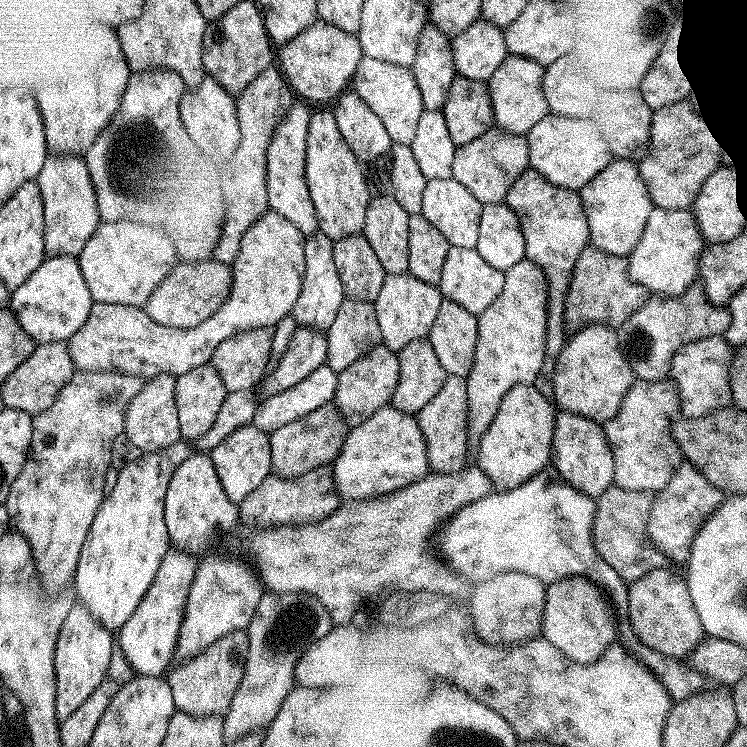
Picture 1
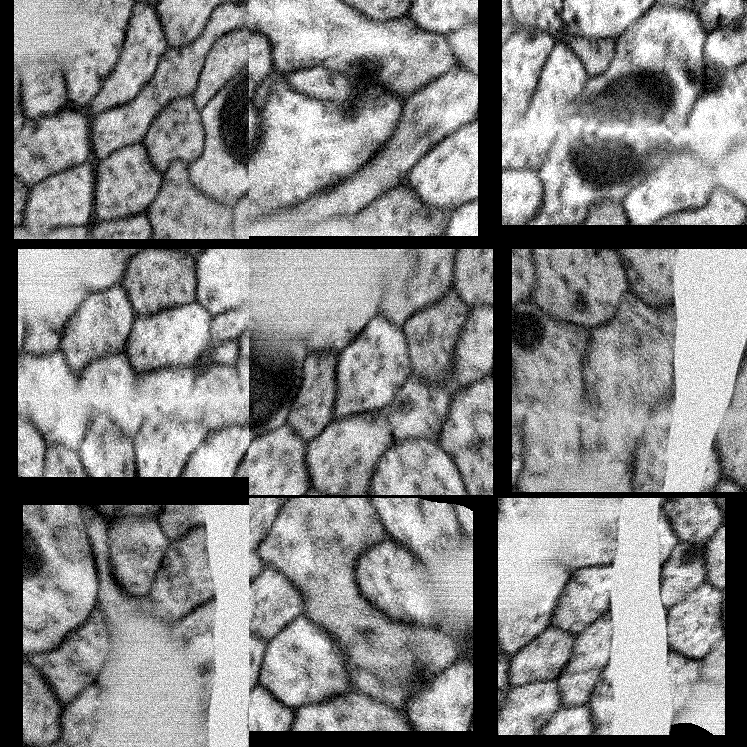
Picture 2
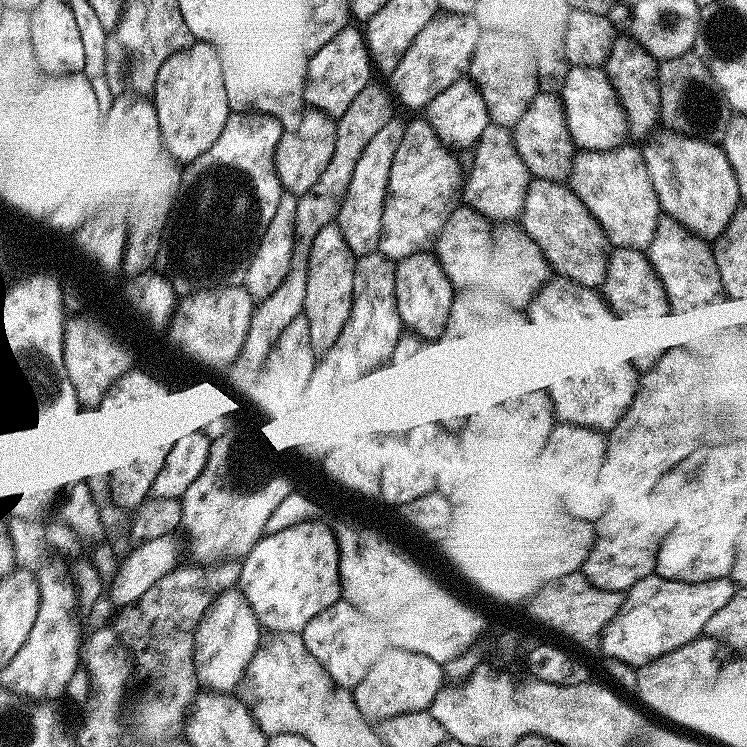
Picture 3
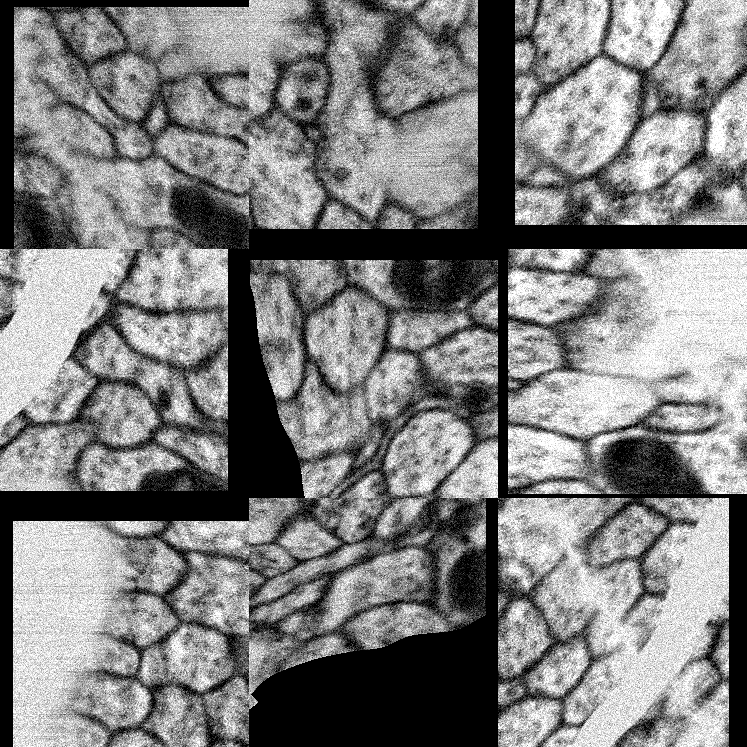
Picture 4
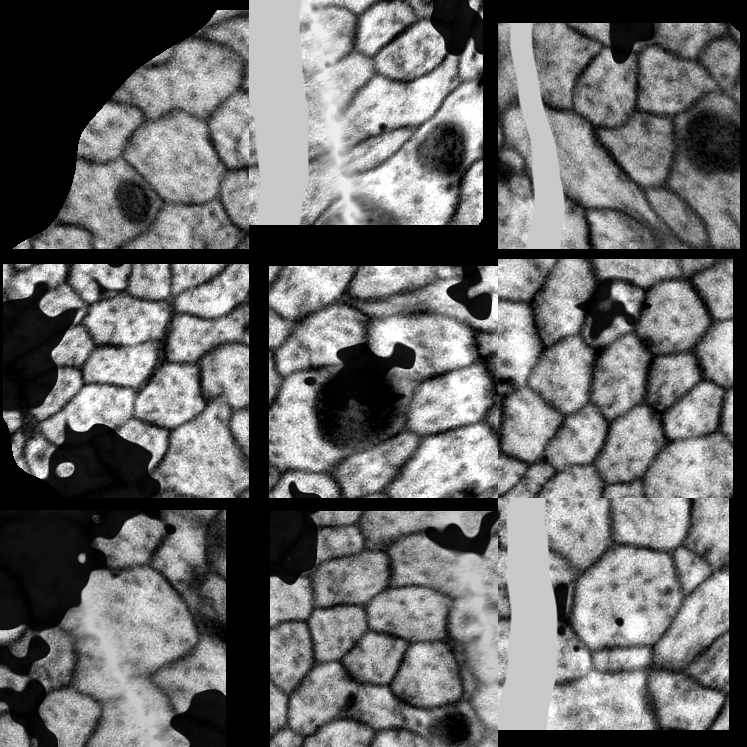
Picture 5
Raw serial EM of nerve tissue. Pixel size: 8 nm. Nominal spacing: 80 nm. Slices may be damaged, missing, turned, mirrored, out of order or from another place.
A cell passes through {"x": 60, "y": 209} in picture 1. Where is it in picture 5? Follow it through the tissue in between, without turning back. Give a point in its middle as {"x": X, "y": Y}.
{"x": 369, "y": 470}

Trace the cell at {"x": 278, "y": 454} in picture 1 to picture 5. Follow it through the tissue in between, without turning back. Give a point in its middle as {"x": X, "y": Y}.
{"x": 429, "y": 557}

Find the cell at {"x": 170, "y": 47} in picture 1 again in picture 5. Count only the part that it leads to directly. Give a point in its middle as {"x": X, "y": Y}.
{"x": 204, "y": 461}

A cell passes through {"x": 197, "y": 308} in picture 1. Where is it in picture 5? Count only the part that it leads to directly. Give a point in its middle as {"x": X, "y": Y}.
{"x": 381, "y": 271}

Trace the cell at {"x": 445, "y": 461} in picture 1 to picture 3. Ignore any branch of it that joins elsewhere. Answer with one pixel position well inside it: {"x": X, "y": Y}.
{"x": 564, "y": 548}

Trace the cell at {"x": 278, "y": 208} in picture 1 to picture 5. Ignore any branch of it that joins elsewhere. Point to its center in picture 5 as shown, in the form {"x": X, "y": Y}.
{"x": 235, "y": 280}

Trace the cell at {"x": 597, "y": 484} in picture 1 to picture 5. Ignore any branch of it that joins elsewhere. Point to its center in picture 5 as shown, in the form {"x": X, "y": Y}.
{"x": 247, "y": 130}

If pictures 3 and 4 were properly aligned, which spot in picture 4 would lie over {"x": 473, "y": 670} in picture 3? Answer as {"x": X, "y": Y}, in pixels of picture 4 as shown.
{"x": 323, "y": 172}

